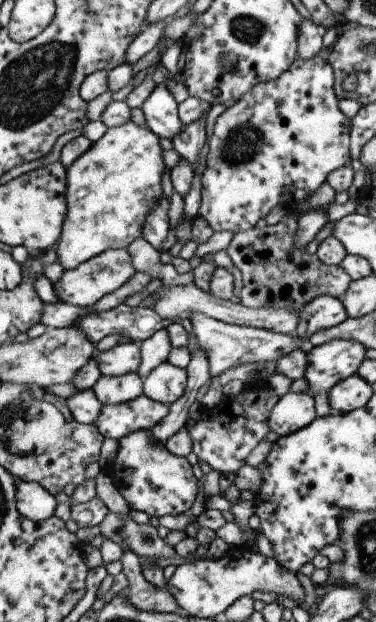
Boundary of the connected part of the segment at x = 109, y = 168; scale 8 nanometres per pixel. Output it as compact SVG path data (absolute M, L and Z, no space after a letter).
M130 120L118 127L109 127L97 142L78 156L65 169L64 197L66 211L61 223L61 232L49 249L56 254L62 270L76 267L79 263L97 256L107 249L126 249L129 243L141 236L145 215L154 207L161 192L161 158L158 136L152 131L132 123Z

